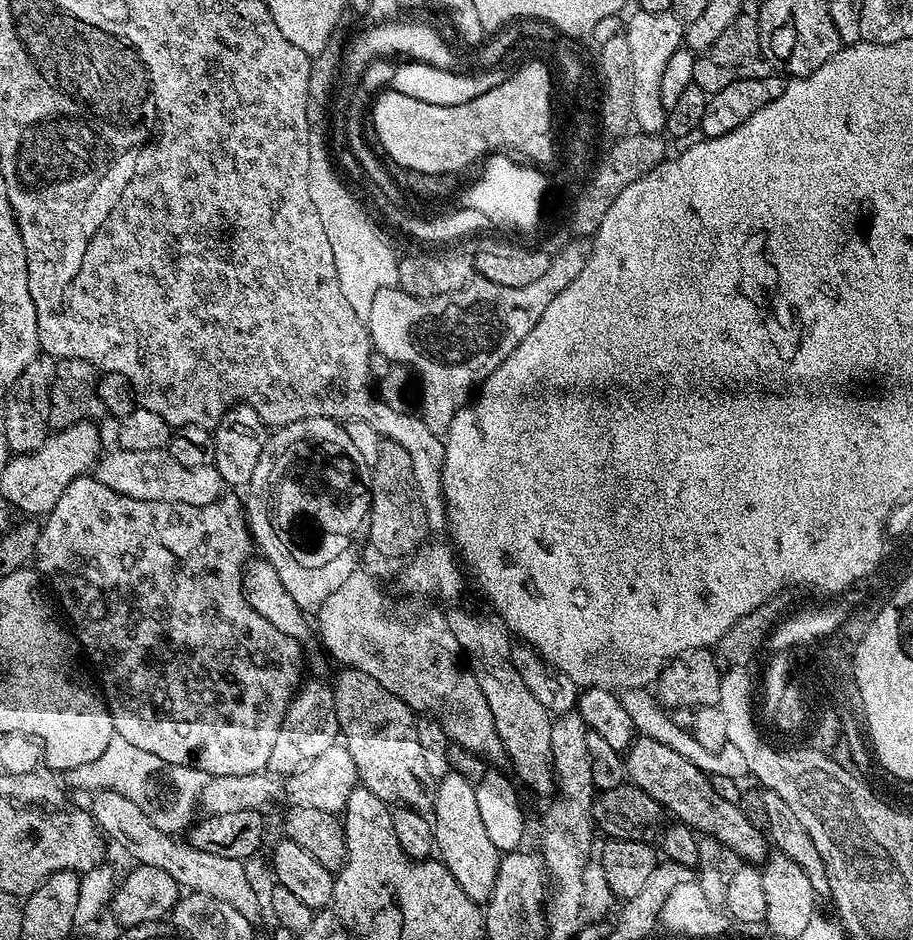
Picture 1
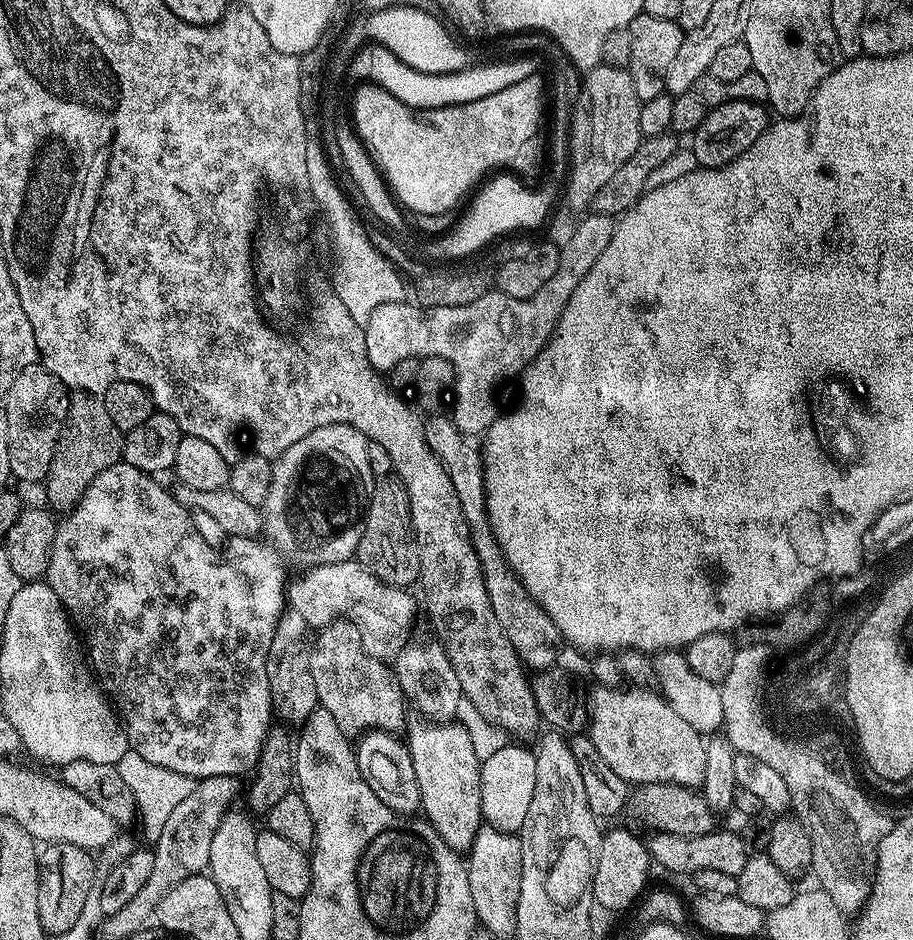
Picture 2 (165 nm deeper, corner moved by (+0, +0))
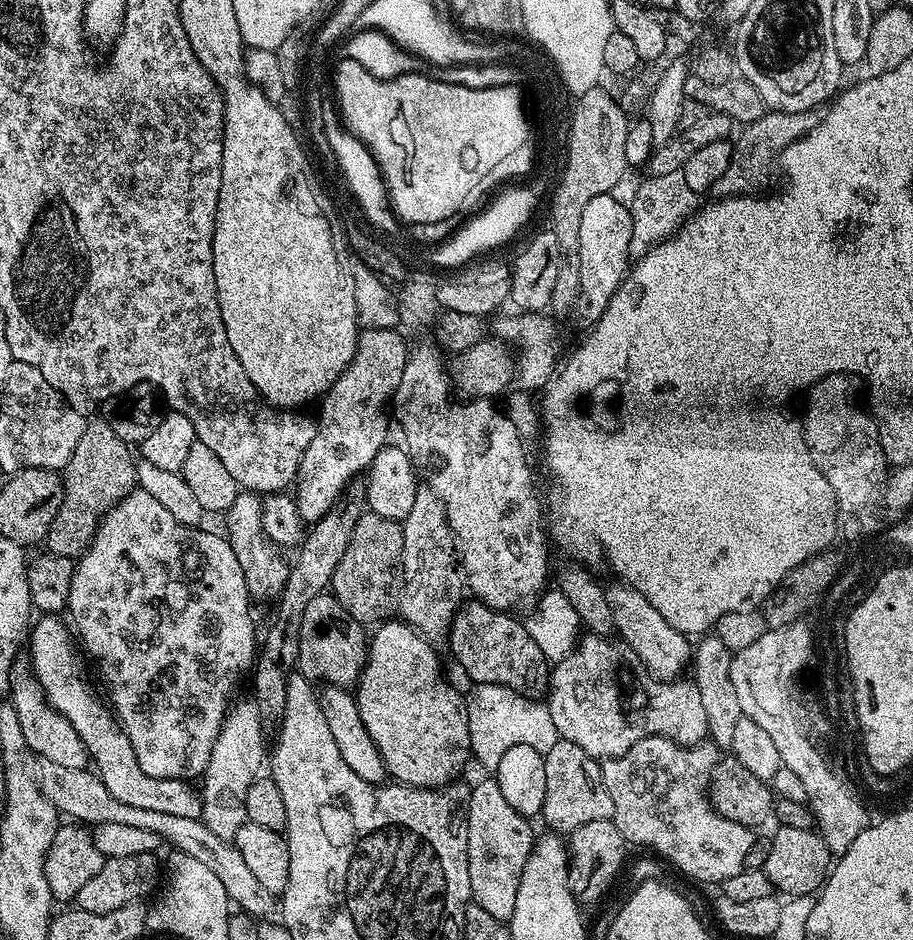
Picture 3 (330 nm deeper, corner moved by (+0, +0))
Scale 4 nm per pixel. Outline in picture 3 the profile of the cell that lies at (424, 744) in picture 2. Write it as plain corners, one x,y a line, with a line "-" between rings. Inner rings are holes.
392,618
387,622
381,623
375,629
376,633
371,633
370,643
368,646
368,659
364,662
364,669
360,672
360,679
354,685
354,695
356,697
357,708
360,711
362,722
365,724
366,730
369,731
370,738
373,739
374,746
379,750
381,757
387,768
387,775
393,781
401,784
407,784
410,788
442,788
456,776
456,771
464,764
464,759
469,759
469,739
468,739
468,714
465,704
465,697
462,692
455,688
446,677
440,673
440,660
436,657
436,652
431,643
425,640
416,629
405,624
403,619

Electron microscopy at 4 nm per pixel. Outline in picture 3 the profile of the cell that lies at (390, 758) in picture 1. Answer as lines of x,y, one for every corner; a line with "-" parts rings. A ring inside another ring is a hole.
323,594
307,603
302,616
295,667
299,675
321,685
352,686
360,679
360,672
364,669
364,662
368,659
368,646
365,625
359,624
336,601
335,596

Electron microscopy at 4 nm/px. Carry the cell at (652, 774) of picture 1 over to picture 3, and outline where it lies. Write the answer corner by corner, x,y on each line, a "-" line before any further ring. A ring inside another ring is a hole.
584,634
576,641
572,652
551,665
546,705
559,739
574,742
574,746
582,746
586,754
597,758
626,754
635,740
653,735
654,730
666,730
673,740
691,746
709,735
708,715
695,683
684,679
659,680
645,670
638,654
619,639

